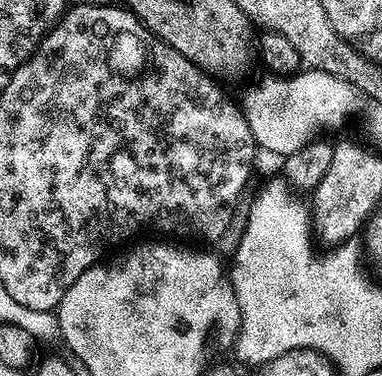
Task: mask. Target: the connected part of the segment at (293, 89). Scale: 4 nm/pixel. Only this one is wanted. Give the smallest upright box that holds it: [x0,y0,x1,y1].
[241,70,365,158]

